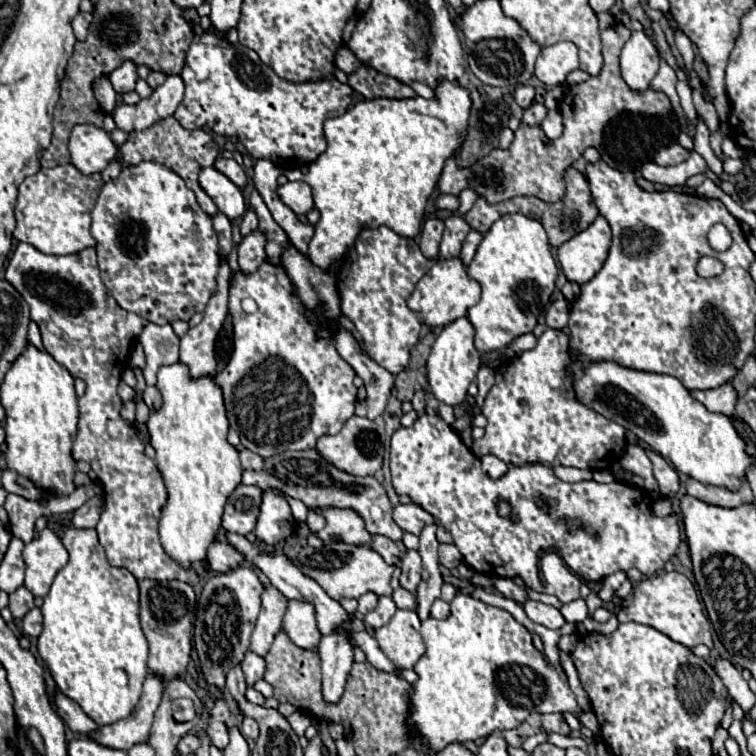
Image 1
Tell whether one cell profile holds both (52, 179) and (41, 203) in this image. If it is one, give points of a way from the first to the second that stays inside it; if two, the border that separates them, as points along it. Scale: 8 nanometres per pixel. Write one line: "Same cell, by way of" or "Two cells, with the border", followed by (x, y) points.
Same cell, by way of (46, 202)

